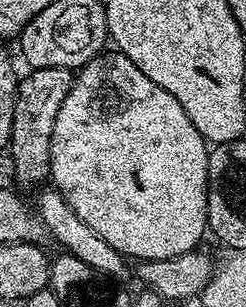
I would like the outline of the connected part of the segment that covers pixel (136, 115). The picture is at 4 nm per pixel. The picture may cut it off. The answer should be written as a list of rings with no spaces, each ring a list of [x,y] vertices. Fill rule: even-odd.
[[[103,51],[77,70],[64,103],[60,103],[50,136],[49,180],[53,188],[60,191],[68,207],[72,207],[104,243],[116,247],[123,257],[159,261],[195,252],[201,246],[198,244],[202,236],[207,236],[209,158],[208,143],[177,99],[148,79],[124,54]]]

